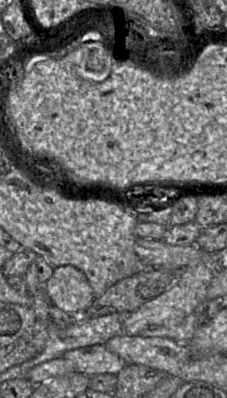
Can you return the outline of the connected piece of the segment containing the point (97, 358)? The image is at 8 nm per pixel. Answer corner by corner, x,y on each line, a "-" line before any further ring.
104,344
69,350
62,358
73,365
75,372
88,376
102,373
117,375
127,365

